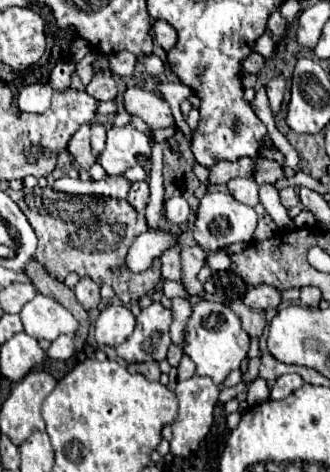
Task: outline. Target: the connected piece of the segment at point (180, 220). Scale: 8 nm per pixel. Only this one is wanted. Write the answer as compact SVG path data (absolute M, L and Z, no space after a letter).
M172 196L166 204L164 204L164 214L168 218L168 222L176 224L176 226L182 226L188 222L188 216L190 216L190 206L188 202L182 198L182 196Z

